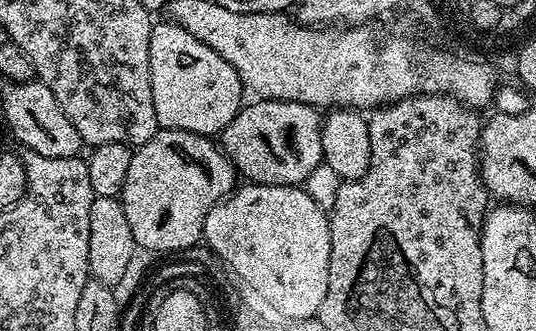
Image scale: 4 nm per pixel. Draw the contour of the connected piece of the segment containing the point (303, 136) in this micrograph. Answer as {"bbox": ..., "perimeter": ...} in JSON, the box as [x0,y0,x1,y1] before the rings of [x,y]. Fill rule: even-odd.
{"bbox":[219,99,323,187],"perimeter":[[[257,99],[252,102],[246,102],[231,121],[231,125],[221,130],[219,136],[221,150],[248,182],[267,185],[278,183],[288,187],[304,184],[305,179],[311,177],[311,169],[315,169],[323,162],[322,112],[300,99]]]}

